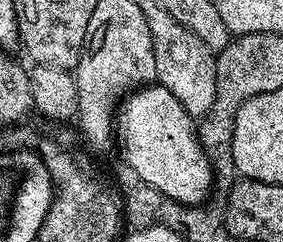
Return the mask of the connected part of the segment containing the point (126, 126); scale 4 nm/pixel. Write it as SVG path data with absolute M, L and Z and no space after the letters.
M145 84L129 93L119 103L114 118L114 130L118 135L118 150L124 153L124 162L133 170L139 181L150 184L165 199L180 202L184 207L201 205L213 188L213 168L202 152L196 138L194 119L178 104L174 92L159 84Z

